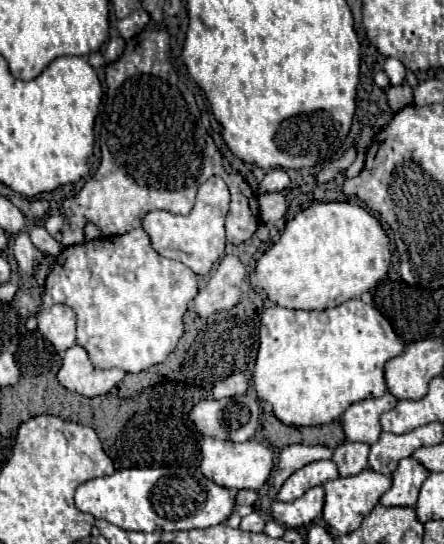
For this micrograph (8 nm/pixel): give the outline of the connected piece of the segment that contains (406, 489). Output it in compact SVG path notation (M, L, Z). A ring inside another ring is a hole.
M406 457L398 463L392 473L392 487L380 497L380 505L384 507L414 507L418 499L418 491L428 477L428 469L420 467L412 457Z

